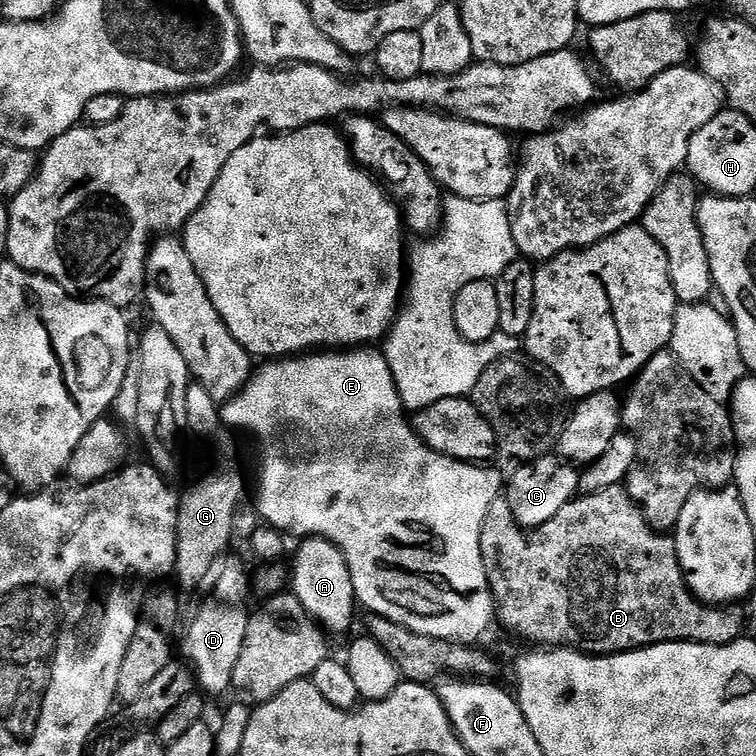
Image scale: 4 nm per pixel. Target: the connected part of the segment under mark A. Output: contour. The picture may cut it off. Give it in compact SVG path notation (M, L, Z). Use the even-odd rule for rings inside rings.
M308 538L301 544L304 545L297 550L292 568L290 564L291 591L325 633L350 631L358 601L342 550L332 541L319 538Z

